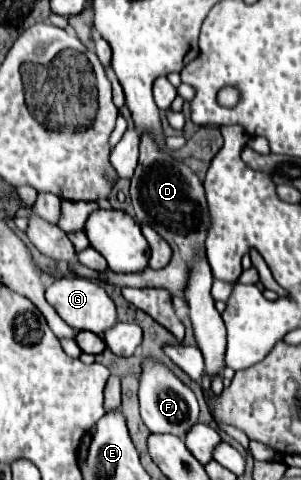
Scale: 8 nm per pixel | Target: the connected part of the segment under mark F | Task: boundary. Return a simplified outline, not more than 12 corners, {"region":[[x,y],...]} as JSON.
{"region":[[143,361],[141,417],[151,433],[185,439],[195,393],[163,363]]}

